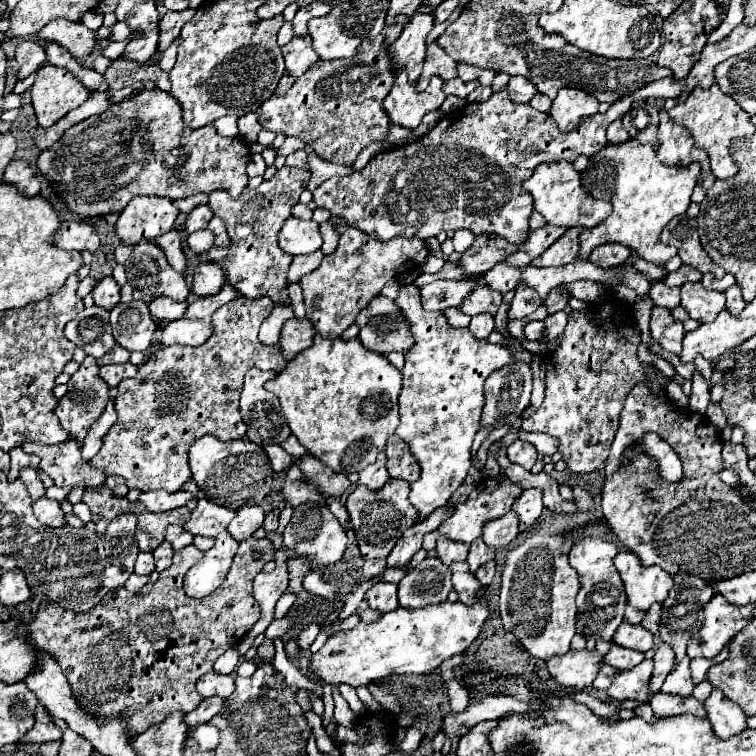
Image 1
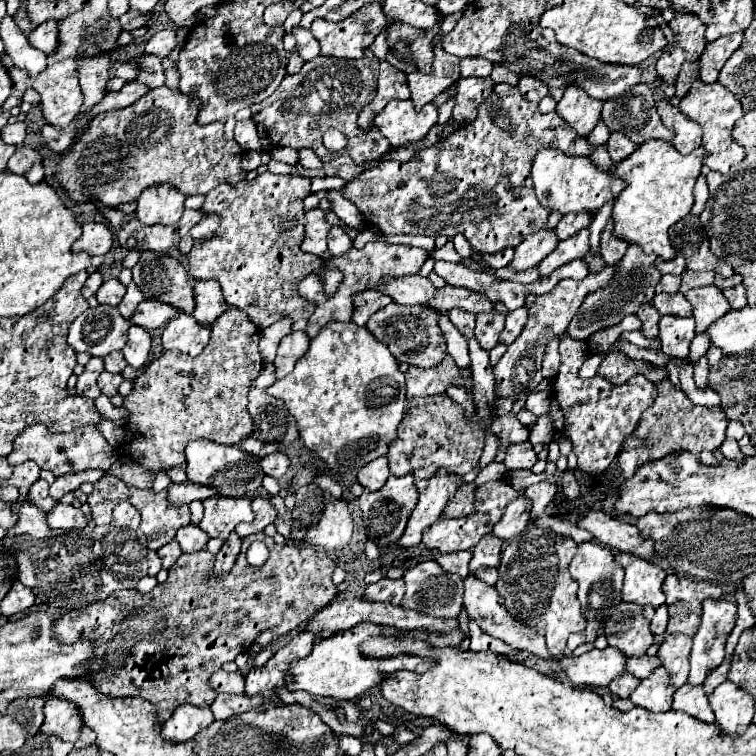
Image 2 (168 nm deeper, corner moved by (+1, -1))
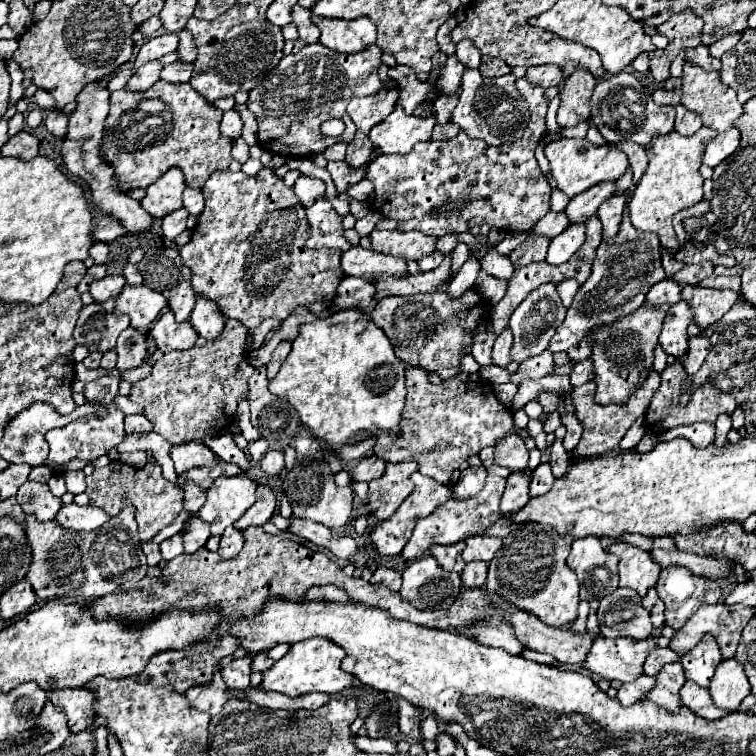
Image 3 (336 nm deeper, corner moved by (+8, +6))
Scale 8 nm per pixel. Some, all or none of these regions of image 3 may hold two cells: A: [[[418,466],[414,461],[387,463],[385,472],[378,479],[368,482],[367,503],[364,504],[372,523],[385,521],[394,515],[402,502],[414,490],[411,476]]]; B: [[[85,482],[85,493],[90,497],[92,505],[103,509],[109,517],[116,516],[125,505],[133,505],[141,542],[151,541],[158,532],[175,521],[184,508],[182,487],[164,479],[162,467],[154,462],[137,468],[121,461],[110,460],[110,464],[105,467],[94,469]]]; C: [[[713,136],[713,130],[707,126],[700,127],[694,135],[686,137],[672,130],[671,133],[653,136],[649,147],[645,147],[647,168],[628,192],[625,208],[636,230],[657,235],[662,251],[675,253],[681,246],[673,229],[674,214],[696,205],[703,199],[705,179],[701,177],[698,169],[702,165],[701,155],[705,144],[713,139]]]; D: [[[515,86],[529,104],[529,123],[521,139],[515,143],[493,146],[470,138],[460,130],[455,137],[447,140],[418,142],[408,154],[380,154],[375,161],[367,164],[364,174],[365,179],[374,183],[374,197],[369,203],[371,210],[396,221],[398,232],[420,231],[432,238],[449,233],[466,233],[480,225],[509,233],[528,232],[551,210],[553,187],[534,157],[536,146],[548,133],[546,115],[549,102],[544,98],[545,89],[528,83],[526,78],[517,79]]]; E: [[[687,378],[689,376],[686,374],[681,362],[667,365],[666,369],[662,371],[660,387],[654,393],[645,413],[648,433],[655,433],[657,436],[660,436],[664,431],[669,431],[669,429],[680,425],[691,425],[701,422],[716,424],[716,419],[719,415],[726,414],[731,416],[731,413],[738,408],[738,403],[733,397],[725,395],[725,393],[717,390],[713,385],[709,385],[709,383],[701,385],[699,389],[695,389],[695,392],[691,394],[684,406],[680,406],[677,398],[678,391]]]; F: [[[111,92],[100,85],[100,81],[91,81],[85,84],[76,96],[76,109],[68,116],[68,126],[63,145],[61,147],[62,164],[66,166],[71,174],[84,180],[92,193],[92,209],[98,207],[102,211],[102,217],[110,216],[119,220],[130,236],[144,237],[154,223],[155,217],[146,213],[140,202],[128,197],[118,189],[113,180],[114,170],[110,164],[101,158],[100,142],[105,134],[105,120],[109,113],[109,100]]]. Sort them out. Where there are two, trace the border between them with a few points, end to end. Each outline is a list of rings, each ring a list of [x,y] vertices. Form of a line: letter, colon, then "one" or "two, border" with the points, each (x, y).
A: one
B: one
C: one
D: one
E: one
F: one

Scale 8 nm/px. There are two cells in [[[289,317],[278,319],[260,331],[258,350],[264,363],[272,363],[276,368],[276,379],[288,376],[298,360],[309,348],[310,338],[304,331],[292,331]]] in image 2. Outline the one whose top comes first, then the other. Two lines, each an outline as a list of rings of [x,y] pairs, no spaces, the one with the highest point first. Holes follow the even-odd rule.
[[[289,317],[278,319],[264,330],[260,331],[258,350],[264,363],[273,363],[276,358],[276,351],[283,338],[292,330],[292,320]]]
[[[291,331],[283,338],[276,351],[275,361],[276,379],[282,380],[288,376],[298,360],[304,356],[309,348],[310,338],[304,331]]]

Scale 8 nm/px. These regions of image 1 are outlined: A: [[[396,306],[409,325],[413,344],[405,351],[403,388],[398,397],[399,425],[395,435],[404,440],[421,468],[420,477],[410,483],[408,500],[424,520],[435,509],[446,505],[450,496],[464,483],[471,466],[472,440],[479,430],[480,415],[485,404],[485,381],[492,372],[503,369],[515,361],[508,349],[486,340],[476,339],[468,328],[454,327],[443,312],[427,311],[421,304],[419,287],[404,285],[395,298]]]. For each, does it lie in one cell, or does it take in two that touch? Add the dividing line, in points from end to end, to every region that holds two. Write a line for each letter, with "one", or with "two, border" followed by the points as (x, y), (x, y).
A: one

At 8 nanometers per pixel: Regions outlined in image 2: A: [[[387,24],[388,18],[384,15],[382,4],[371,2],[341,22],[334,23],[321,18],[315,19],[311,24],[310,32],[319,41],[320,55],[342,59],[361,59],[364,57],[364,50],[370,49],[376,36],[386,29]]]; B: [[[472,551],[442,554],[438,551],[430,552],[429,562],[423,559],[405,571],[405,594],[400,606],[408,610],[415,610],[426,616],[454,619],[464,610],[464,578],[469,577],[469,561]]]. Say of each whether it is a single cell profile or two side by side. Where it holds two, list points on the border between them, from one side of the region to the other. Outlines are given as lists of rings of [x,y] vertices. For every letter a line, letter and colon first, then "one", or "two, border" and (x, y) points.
A: one
B: two, border (429, 557), (433, 558), (447, 571), (456, 573), (463, 579)

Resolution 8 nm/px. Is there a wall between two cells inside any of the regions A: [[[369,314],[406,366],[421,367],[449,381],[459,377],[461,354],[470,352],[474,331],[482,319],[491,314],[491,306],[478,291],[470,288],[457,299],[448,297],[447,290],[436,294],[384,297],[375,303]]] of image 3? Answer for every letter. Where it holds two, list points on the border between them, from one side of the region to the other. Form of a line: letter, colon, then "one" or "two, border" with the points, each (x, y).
A: one

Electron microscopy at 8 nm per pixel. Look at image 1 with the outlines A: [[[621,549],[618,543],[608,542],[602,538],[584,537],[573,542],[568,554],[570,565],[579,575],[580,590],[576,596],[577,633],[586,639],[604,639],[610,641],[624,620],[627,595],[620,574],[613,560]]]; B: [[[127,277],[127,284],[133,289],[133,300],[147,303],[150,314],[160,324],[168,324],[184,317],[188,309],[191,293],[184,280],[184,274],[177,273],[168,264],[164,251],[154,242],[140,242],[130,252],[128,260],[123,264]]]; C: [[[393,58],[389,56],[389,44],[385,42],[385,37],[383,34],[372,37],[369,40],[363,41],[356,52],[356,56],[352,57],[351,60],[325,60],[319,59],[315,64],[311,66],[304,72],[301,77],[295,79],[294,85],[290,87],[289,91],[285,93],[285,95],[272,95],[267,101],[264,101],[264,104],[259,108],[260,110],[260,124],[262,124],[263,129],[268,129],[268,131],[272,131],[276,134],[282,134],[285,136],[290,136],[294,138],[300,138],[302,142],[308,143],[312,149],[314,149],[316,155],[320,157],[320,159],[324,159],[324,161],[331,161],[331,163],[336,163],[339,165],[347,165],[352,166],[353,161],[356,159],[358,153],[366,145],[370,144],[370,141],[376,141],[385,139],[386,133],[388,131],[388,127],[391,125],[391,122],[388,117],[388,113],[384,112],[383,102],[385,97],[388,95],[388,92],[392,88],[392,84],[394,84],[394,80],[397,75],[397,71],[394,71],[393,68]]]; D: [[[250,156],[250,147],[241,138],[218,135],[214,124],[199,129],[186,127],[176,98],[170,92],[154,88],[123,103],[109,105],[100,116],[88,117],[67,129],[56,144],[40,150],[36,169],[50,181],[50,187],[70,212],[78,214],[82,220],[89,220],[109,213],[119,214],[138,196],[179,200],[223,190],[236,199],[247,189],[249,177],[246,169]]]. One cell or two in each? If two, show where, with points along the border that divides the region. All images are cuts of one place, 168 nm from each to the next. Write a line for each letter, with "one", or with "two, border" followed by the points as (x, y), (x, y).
A: one
B: two, border (188, 299), (174, 300), (163, 295), (154, 298), (148, 304)
C: one
D: one

